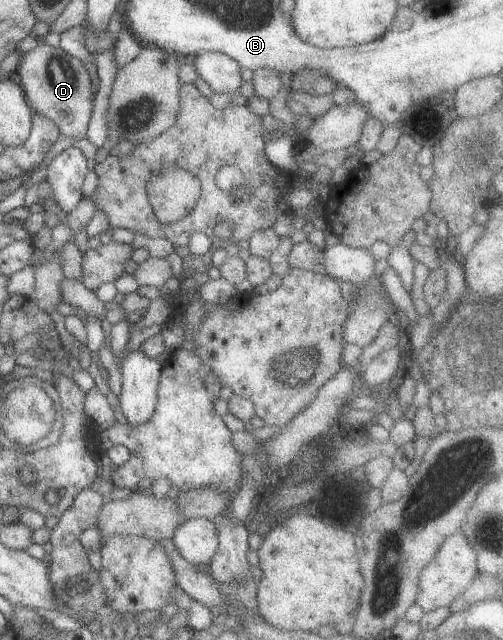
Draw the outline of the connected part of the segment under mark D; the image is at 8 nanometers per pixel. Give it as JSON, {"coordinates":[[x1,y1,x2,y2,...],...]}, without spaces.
{"coordinates":[[37,44,32,50,20,54,16,64,19,84,27,105,35,114,45,116,55,124,57,132,69,139,84,138,92,112,91,83,81,60,64,57,59,48]]}

